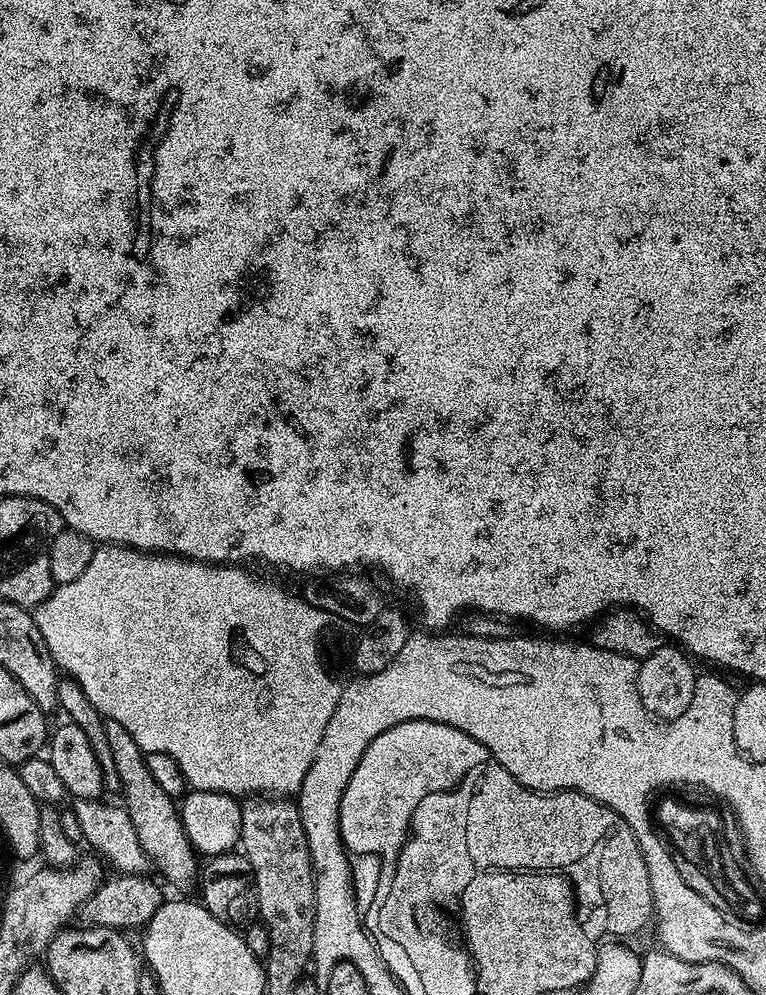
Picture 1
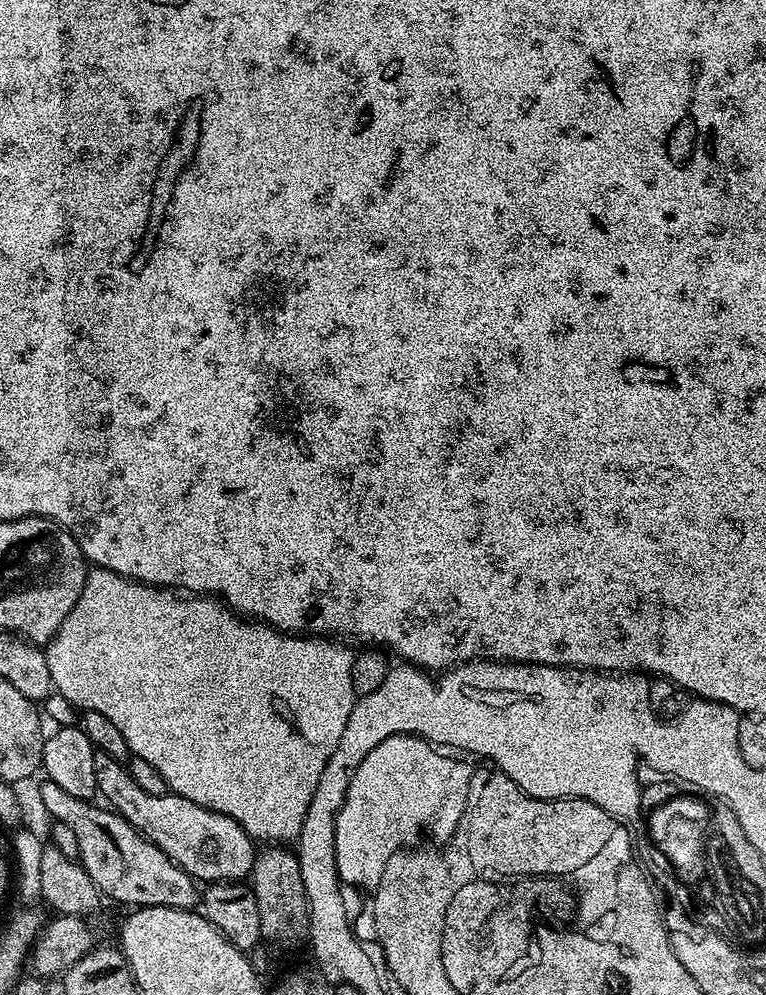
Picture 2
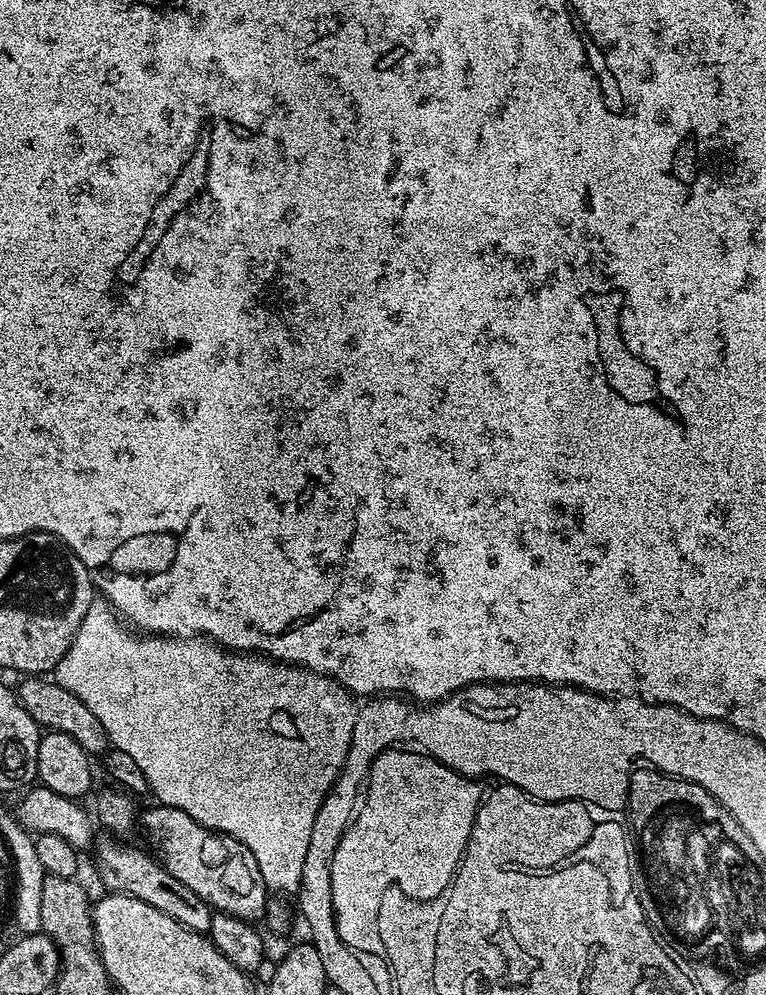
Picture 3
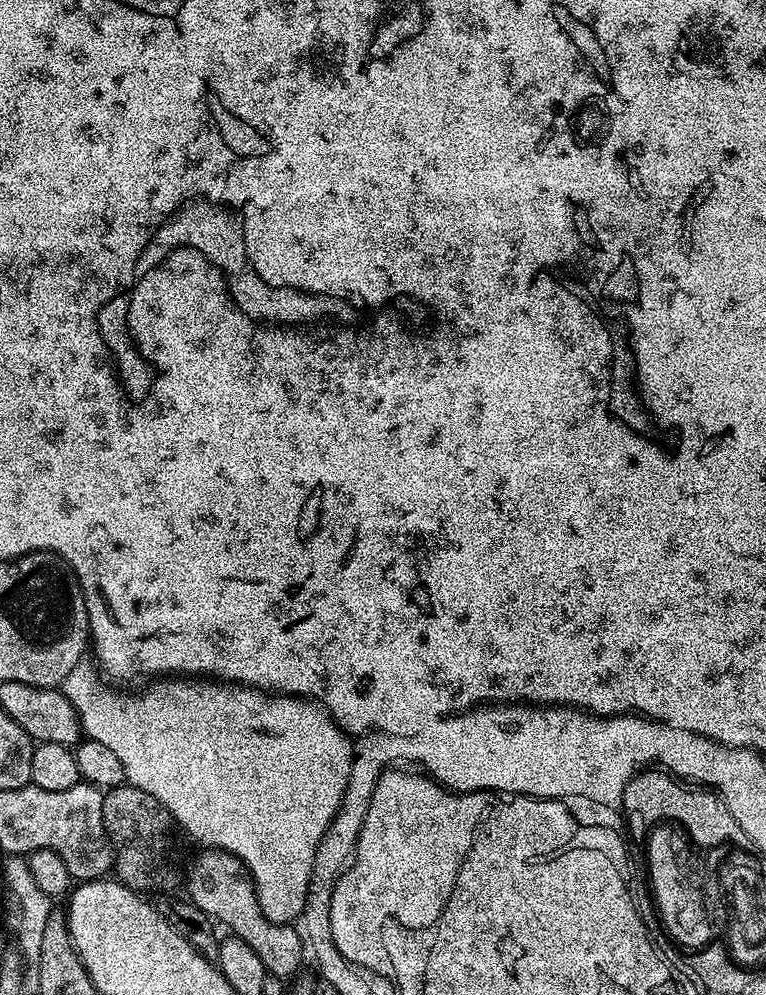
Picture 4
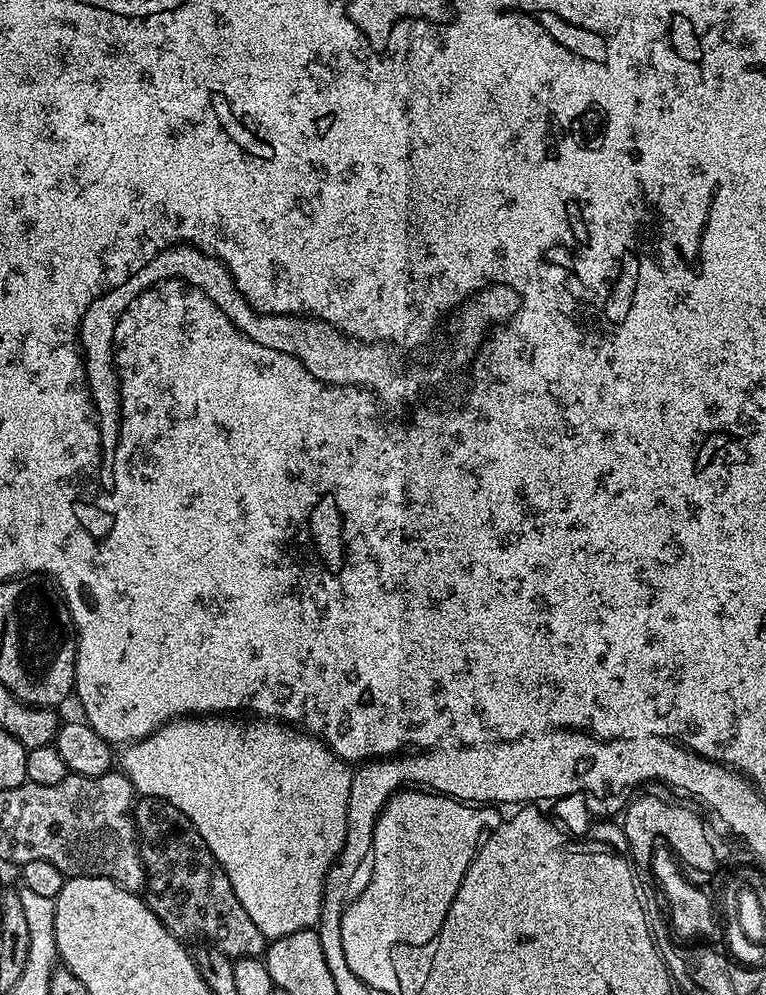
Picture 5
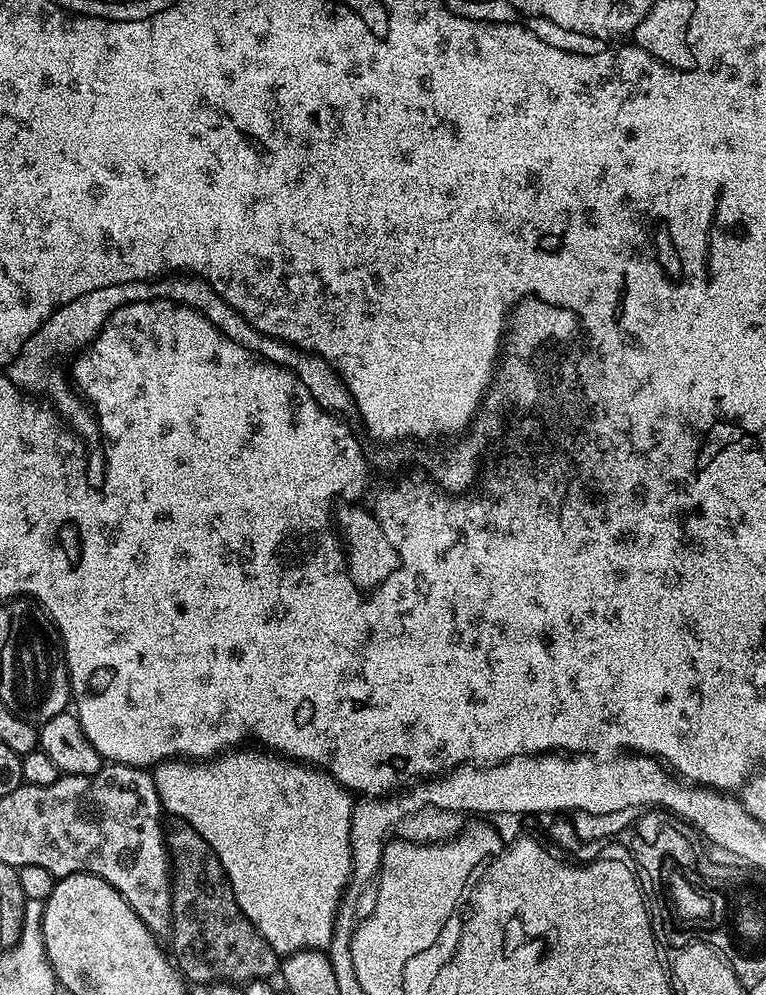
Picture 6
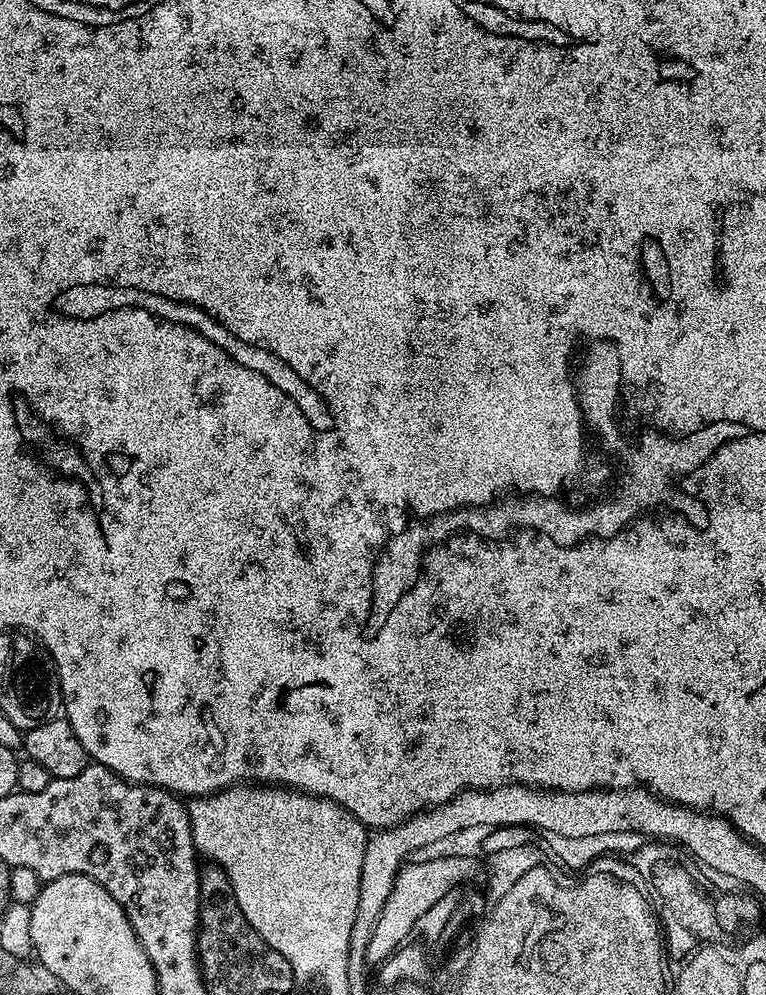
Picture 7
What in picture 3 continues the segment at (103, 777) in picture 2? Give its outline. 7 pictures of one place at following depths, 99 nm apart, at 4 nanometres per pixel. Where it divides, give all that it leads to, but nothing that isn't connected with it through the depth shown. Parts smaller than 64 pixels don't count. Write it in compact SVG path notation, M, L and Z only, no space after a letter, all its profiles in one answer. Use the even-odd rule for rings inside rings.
M177 808L143 809L142 824L148 840L153 844L155 855L165 870L174 874L178 882L190 886L202 902L217 912L225 912L234 918L253 922L263 917L270 899L270 889L264 884L262 870L242 842L219 832L211 832L206 826L194 822L190 814Z

